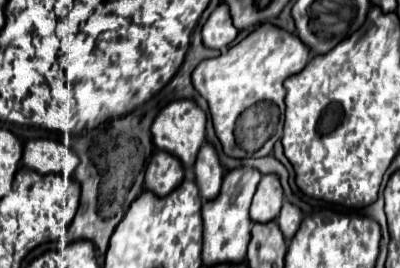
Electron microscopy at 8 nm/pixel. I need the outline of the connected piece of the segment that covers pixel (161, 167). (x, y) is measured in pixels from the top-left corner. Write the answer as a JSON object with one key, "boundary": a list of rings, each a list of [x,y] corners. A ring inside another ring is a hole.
{"boundary":[[[155,152],[145,170],[145,188],[157,196],[167,196],[183,180],[181,162],[169,152]]]}

